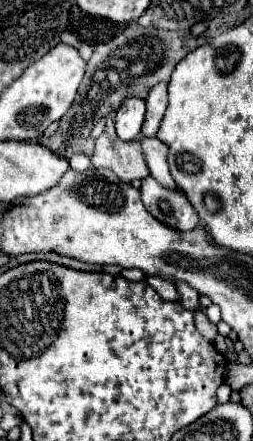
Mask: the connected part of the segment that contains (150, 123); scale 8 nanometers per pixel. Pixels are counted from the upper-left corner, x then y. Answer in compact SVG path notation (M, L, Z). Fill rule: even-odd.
M159 82L153 86L153 90L147 96L147 114L145 114L145 124L143 124L143 136L155 136L159 122L167 110L167 84Z

